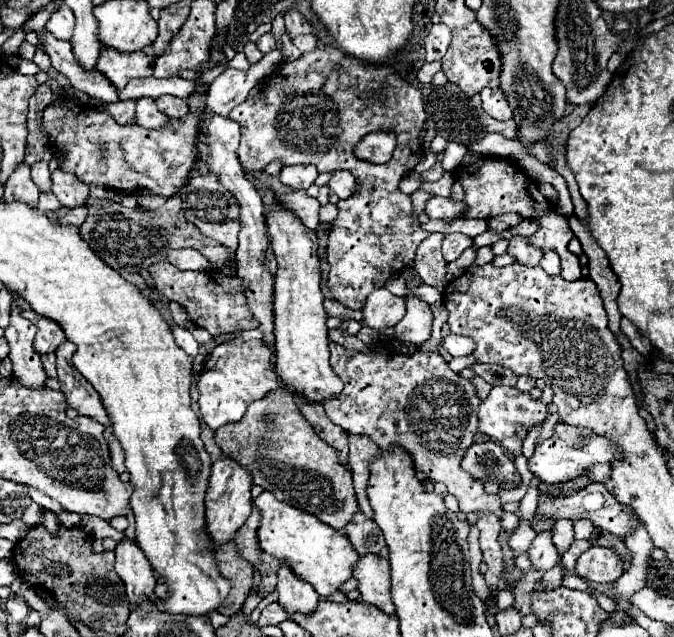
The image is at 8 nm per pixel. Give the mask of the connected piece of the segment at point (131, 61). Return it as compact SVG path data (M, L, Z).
M104 50L98 58L96 68L118 88L126 88L126 84L134 78L146 78L152 76L154 58L146 56L144 52L132 52L132 54L120 54L112 50Z

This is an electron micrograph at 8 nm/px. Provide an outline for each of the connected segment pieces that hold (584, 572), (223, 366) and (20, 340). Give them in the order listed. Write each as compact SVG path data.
M592 546L576 560L576 574L596 584L614 582L622 572L622 560L610 548L604 546Z
M230 340L212 350L198 380L198 404L202 420L208 424L208 428L216 430L228 422L238 422L252 402L276 390L276 374L270 366L270 354L272 352L268 352L268 348L264 348L264 344L260 344L258 340Z
M12 302L10 310L10 326L4 330L4 336L10 344L8 358L14 366L14 376L28 384L28 388L40 388L44 386L46 374L40 364L40 354L34 350L34 336L36 326L22 318L22 310L16 302Z

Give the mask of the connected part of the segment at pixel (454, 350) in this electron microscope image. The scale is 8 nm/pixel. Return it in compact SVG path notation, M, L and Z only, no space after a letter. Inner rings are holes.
M448 334L442 338L442 348L452 354L452 356L468 356L474 348L470 338L464 336L456 336L456 334Z

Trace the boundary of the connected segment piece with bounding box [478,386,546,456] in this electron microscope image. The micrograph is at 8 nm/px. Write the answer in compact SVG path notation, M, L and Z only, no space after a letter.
M496 386L496 388L492 388L488 398L480 402L480 410L478 410L480 432L484 432L490 438L494 438L496 442L500 442L514 456L522 454L522 442L514 434L516 424L524 424L526 428L530 428L534 424L542 424L544 416L546 416L546 404L542 404L540 400L532 400L530 394L518 392L516 388L510 388L510 386Z

